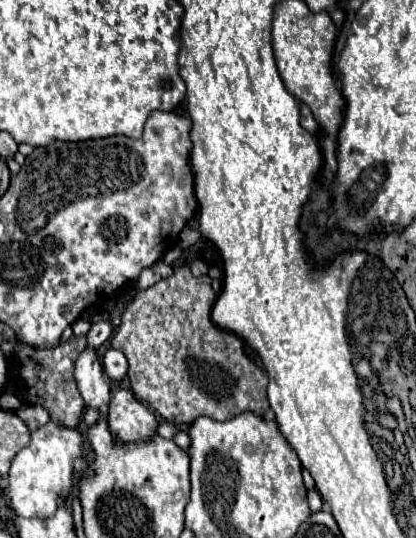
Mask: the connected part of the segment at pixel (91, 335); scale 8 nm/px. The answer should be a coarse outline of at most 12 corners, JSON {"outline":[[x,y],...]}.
{"outline":[[108,320],[92,324],[88,348],[100,348],[112,336]]}

